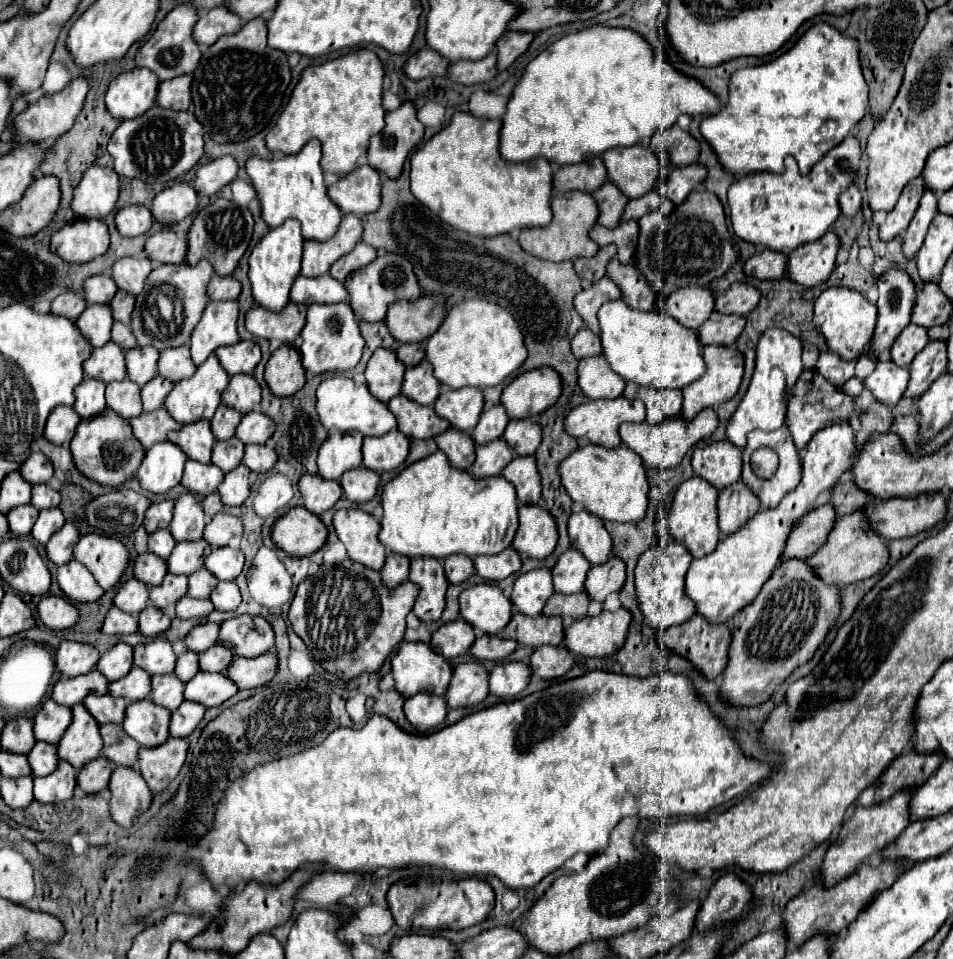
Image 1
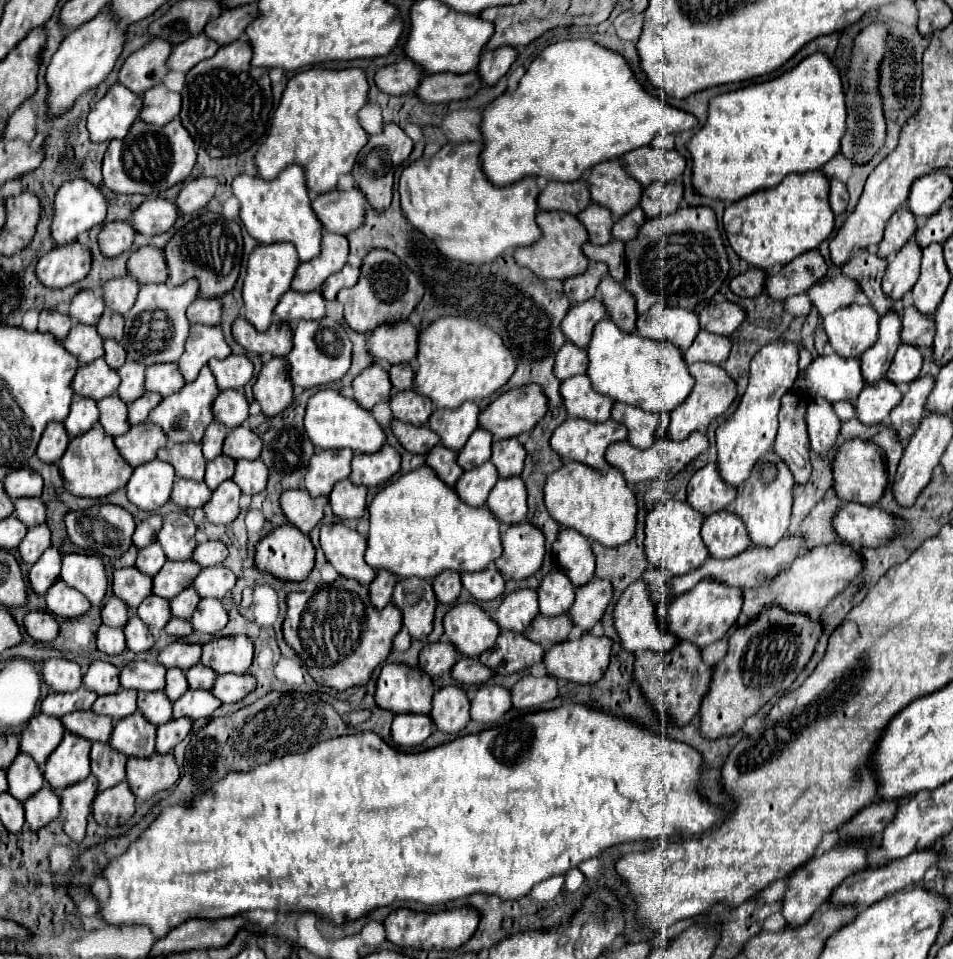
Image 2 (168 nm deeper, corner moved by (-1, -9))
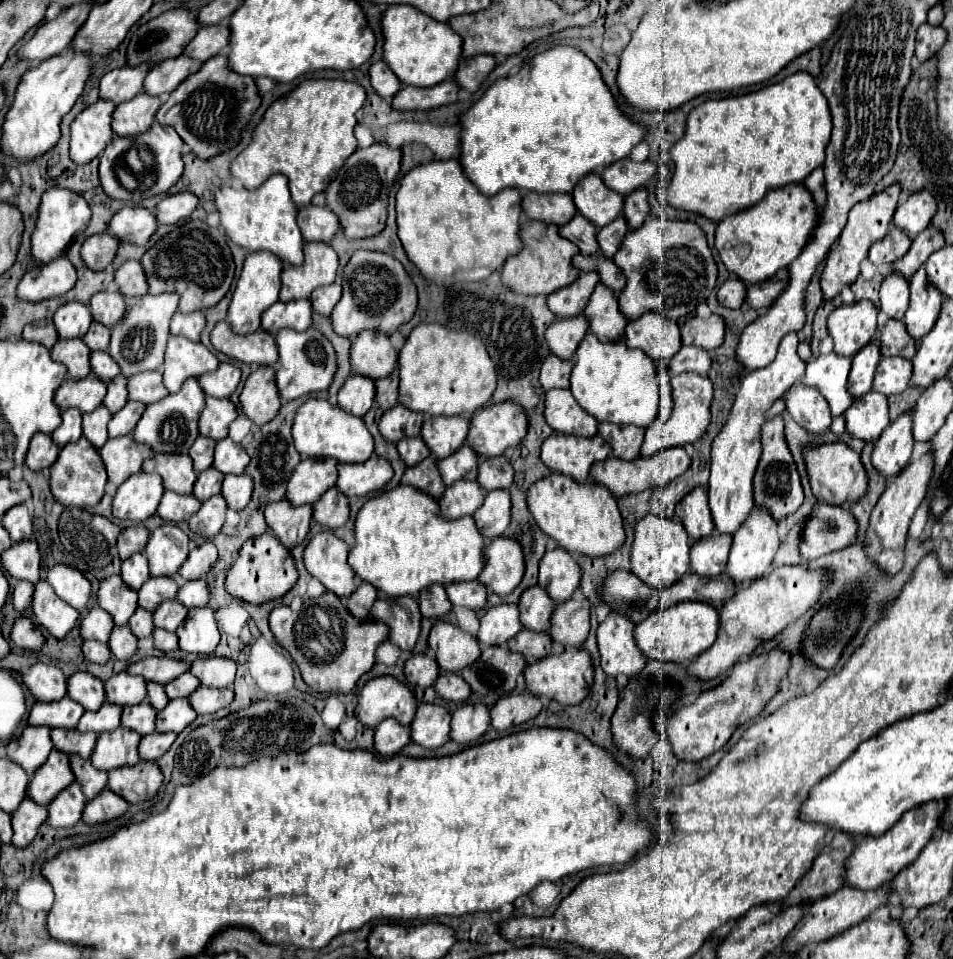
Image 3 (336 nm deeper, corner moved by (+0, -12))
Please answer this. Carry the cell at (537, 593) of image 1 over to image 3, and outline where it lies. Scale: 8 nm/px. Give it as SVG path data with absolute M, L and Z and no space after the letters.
M499 604L487 610L481 618L481 628L477 640L481 644L503 646L511 636L517 636L523 626L519 624L519 606L517 604Z

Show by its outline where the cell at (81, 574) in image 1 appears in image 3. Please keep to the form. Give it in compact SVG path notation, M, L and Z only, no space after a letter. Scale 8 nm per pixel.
M39 580L35 584L33 612L37 622L55 638L65 638L79 618L79 612L75 608L55 596L55 590L51 588L51 584L47 584L47 580Z

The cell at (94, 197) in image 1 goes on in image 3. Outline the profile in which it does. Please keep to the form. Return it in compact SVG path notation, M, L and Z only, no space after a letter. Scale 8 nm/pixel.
M65 188L47 190L41 198L37 226L35 226L35 232L31 238L31 242L33 242L31 254L37 258L39 264L47 264L47 262L59 258L71 246L71 240L75 240L75 236L79 236L87 230L89 220L91 220L91 208L89 208L87 200L83 200L81 194L65 190Z

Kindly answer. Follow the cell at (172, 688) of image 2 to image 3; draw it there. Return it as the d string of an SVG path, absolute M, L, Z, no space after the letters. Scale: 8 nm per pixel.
M149 682L147 684L147 690L149 690L149 702L151 702L151 706L157 708L157 710L163 710L167 706L167 702L169 702L167 694L163 692L163 684Z

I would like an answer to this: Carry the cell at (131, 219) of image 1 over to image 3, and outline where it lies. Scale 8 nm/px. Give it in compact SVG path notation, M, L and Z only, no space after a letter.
M101 232L95 236L89 236L81 248L81 256L91 270L105 270L111 266L115 254L119 248L119 240L111 236L109 232Z

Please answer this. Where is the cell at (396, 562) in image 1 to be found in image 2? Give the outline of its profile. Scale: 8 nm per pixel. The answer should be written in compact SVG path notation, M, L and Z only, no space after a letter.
M376 571L374 581L368 585L368 593L370 593L370 601L376 609L384 609L390 599L392 599L392 585L396 583L396 577L392 577L392 573L384 573L384 571Z

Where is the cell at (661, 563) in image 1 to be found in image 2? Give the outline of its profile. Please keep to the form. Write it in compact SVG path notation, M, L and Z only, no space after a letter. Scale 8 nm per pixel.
M634 581L616 601L614 605L614 629L618 633L620 645L624 651L628 653L636 653L636 651L654 651L654 653L666 653L676 645L676 639L670 633L664 633L660 629L660 625L656 625L656 613L654 613L654 605L648 605L648 597L644 597L644 585L640 585L640 581Z

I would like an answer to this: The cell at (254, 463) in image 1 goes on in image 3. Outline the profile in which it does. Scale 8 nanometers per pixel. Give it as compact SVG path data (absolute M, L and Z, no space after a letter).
M241 474L241 476L225 476L223 480L223 490L221 494L227 500L227 506L233 510L241 510L249 504L251 500L251 478Z

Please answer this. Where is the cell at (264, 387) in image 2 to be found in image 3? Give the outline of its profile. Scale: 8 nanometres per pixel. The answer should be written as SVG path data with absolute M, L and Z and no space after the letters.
M259 366L247 382L239 396L241 410L255 424L267 424L267 420L275 418L275 412L281 408L279 390L275 388L275 368Z

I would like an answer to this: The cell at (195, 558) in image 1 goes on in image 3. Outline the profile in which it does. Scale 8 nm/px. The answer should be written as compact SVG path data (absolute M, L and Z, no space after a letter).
M155 576L155 578L149 578L139 588L139 606L153 612L163 600L175 598L179 588L181 586L175 580L175 576Z

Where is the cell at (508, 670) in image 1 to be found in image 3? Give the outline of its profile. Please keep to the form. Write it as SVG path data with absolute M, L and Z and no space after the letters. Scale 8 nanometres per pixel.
M465 704L453 712L451 738L457 742L473 742L491 726L491 712L485 704Z

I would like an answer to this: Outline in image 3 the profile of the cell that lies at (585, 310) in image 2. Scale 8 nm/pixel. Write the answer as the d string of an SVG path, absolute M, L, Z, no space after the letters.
M579 314L571 320L557 320L547 328L547 342L551 352L563 360L573 360L575 348L579 348L583 336L587 334L587 316Z

